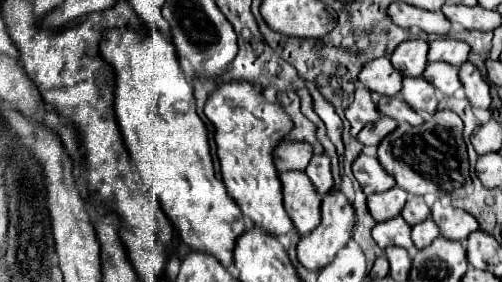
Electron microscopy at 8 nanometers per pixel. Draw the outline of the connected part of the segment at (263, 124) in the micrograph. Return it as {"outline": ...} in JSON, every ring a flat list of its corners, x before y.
{"outline":[[247,82,221,84,207,100,205,116,215,126,217,156,221,162,221,178,227,194,237,202,243,216,253,226,271,236,283,236,293,230,293,222,285,212,281,182,273,164,273,148,287,136,293,122,277,102,269,102,263,92]]}

